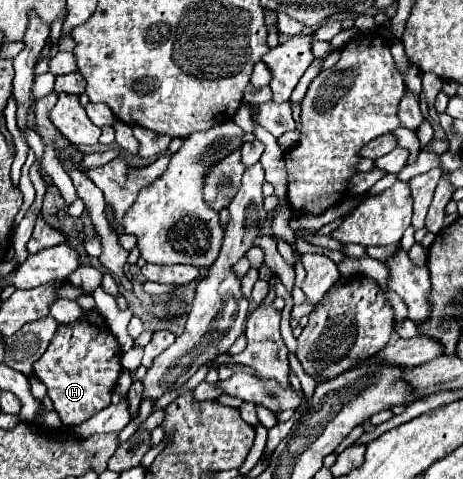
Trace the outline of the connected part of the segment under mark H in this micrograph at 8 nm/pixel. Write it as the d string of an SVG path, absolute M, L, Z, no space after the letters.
M90 309L90 311L82 311L82 317L76 319L74 323L58 325L46 353L34 363L34 375L48 387L48 397L52 399L54 409L60 415L62 423L64 425L80 425L110 405L112 391L114 391L116 381L122 371L120 359L122 359L122 349L120 349L116 337L108 329L108 325L102 319L102 315L98 313L98 309Z

